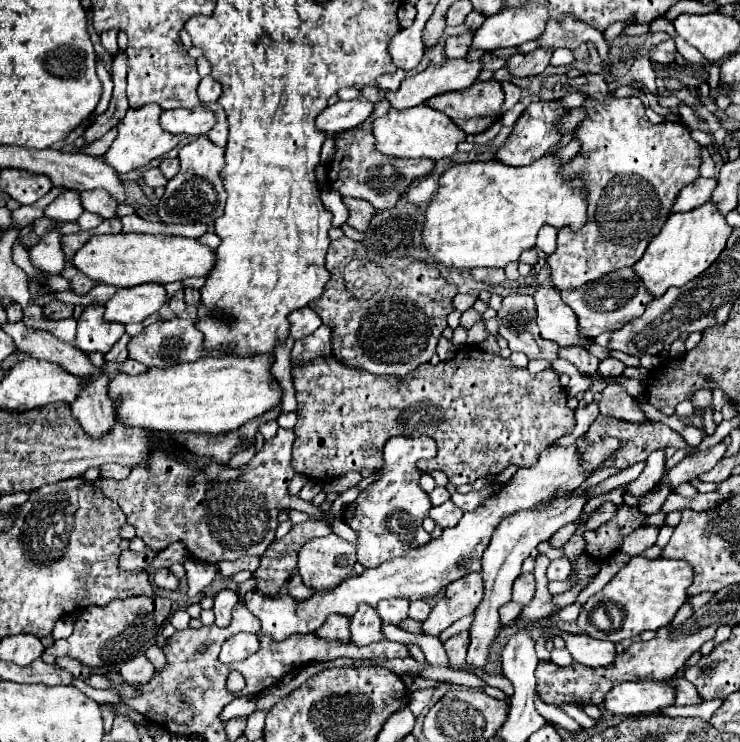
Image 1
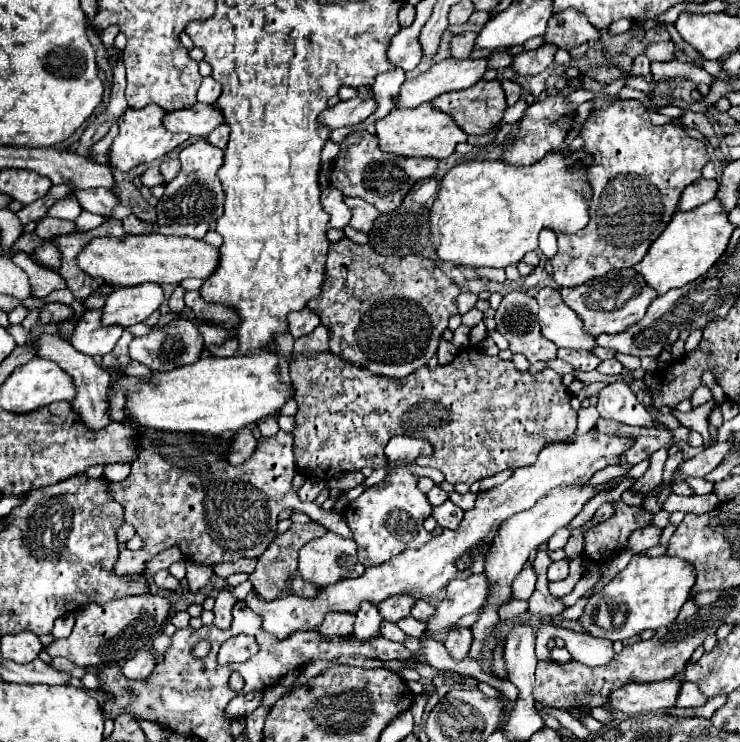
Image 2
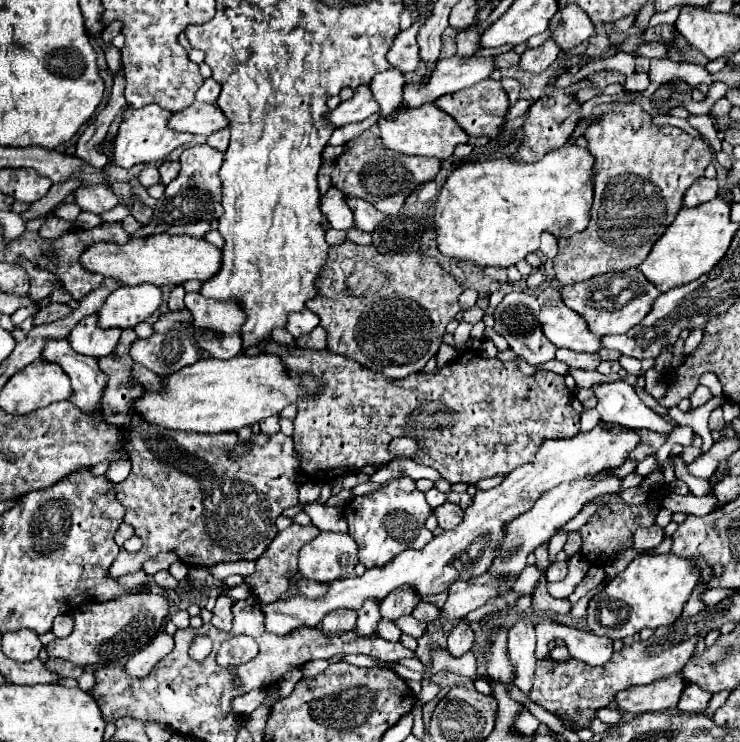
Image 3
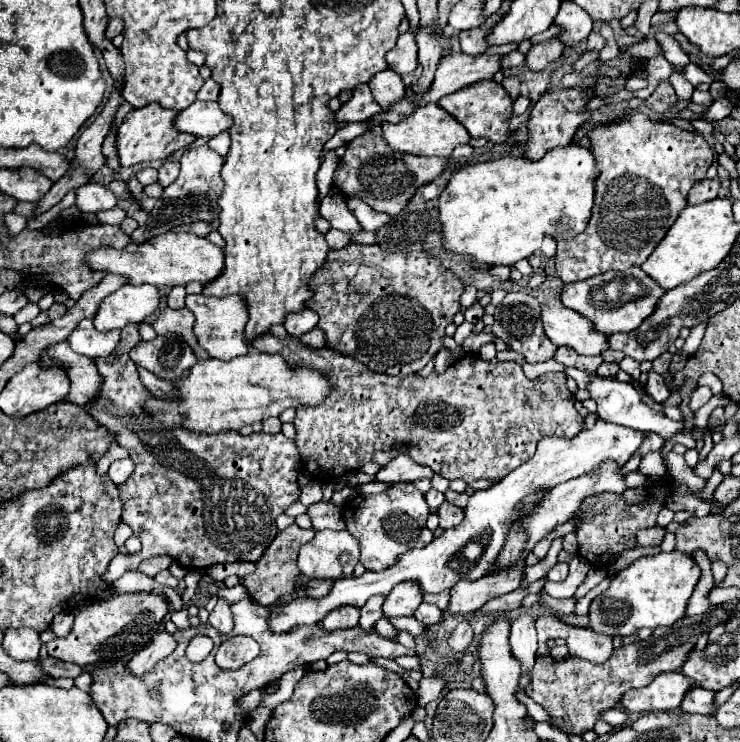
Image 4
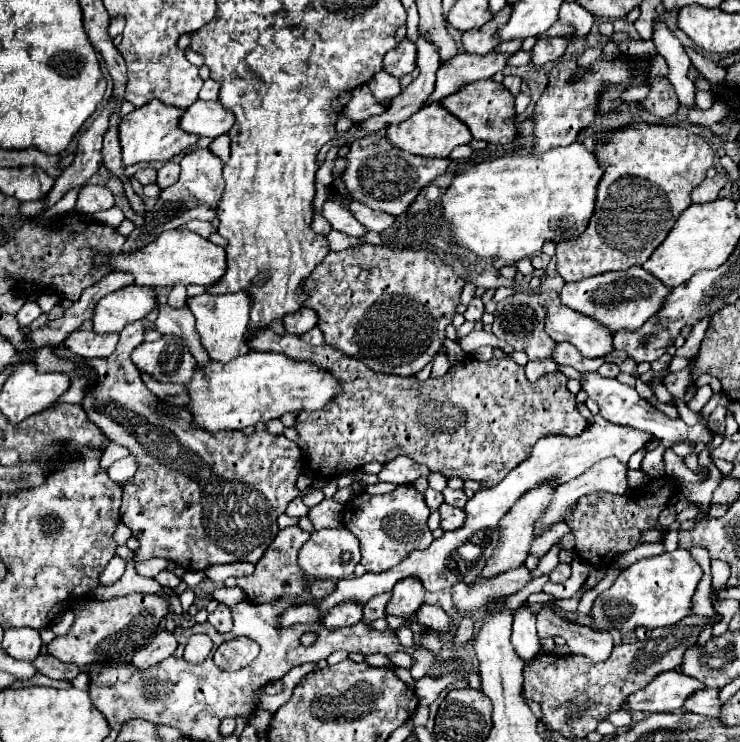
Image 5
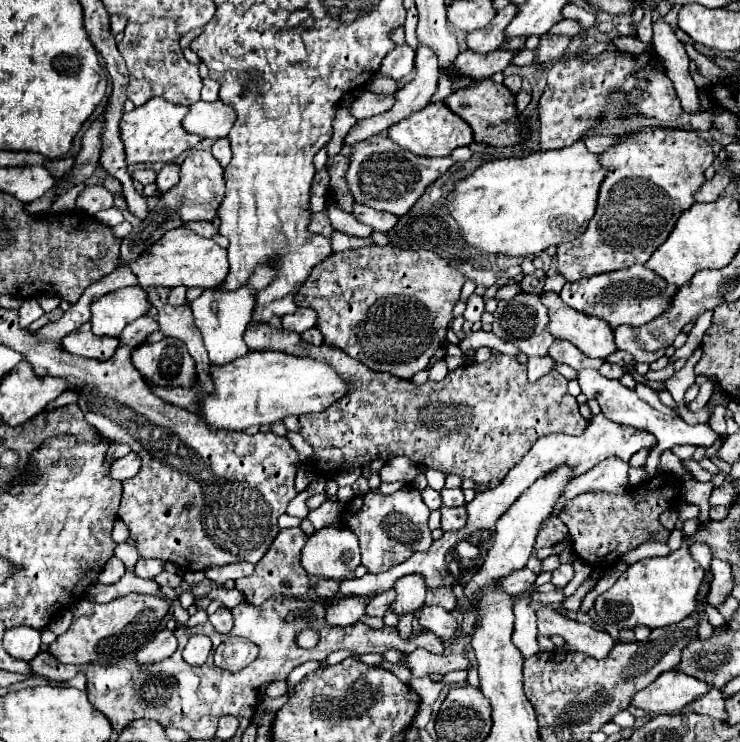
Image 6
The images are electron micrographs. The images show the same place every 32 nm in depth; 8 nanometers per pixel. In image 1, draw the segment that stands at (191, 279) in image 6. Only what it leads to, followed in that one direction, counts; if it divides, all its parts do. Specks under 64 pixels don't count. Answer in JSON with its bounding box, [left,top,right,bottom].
[74,234,214,288]

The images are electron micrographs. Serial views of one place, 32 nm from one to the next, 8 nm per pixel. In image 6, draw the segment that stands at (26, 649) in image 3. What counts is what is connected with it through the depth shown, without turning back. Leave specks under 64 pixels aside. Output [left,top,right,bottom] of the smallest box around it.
[4,626,40,662]

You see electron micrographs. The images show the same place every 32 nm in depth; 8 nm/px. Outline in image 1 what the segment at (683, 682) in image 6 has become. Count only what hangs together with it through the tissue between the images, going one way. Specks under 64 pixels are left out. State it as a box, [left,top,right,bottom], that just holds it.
[604,682,676,716]

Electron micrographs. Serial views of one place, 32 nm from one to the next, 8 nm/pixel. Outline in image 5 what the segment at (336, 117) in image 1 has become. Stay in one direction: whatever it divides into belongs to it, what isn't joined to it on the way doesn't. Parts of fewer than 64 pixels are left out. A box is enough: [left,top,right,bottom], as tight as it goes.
[344,84,390,122]

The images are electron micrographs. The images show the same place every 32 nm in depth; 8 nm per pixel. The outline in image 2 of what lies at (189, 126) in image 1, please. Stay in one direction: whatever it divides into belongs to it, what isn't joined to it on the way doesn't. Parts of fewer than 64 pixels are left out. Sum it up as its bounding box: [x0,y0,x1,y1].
[164,102,224,138]

